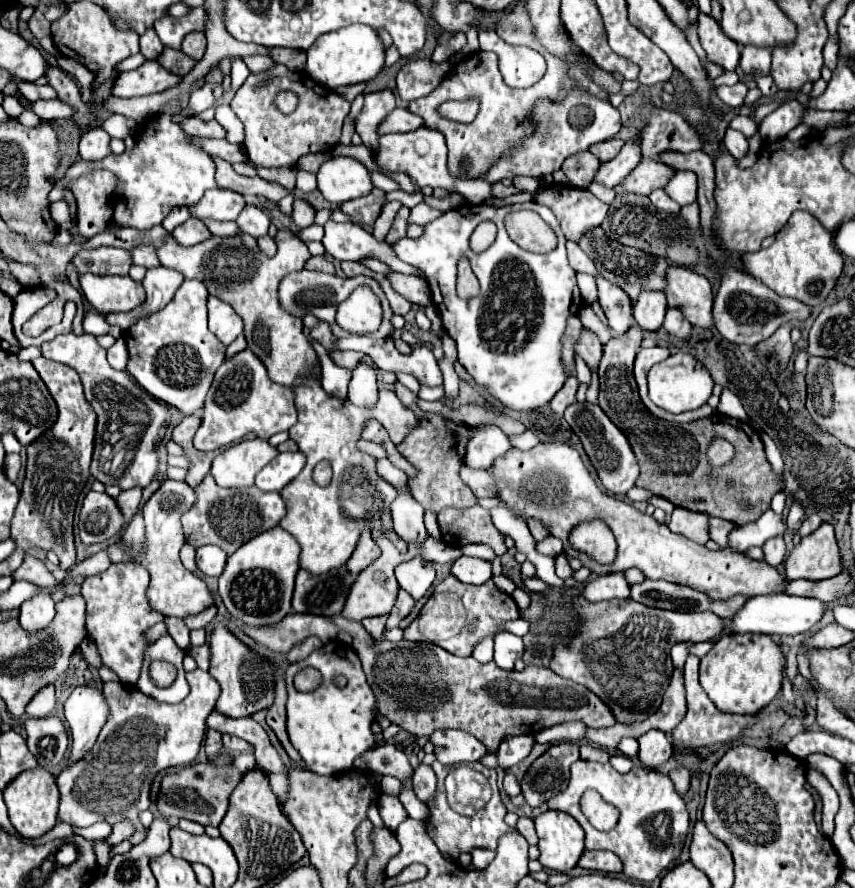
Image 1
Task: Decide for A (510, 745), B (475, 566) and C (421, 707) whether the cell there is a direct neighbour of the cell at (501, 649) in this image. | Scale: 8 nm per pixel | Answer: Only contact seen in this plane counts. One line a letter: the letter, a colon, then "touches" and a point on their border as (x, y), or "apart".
A: apart
B: apart
C: touches (501, 667)

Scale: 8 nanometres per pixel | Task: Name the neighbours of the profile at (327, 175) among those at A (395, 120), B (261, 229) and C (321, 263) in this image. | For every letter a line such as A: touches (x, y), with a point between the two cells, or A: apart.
A: apart
B: apart
C: apart

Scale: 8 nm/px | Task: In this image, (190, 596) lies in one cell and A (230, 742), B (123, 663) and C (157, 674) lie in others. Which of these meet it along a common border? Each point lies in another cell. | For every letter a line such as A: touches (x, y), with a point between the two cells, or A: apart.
A: apart
B: touches (148, 584)
C: apart

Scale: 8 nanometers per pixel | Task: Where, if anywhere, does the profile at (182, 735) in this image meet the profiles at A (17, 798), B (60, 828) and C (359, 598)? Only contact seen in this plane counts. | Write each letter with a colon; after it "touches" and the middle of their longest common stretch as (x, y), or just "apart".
A: touches (59, 796)
B: touches (65, 822)
C: apart

